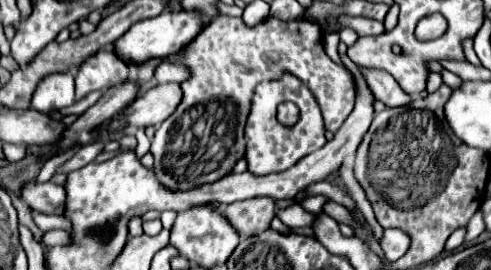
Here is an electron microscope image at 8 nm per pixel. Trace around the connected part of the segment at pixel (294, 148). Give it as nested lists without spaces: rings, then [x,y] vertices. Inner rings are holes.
[[[284,75],[278,81],[260,83],[260,87],[256,89],[256,95],[252,97],[252,111],[248,115],[248,127],[246,127],[248,171],[252,171],[254,175],[268,175],[268,173],[280,173],[280,171],[290,169],[302,157],[324,147],[326,143],[324,133],[326,131],[324,131],[322,115],[320,115],[314,95],[294,75]],[[284,101],[292,101],[300,107],[298,123],[292,127],[286,127],[278,123],[276,119],[276,107]]]

